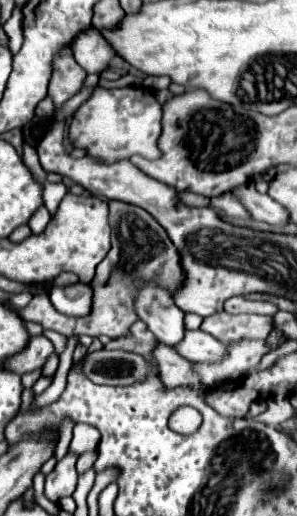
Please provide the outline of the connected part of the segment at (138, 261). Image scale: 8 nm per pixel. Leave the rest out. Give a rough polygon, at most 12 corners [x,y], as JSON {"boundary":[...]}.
{"boundary":[[110,200],[112,266],[90,314],[36,294],[20,316],[64,336],[128,336],[146,280],[172,294],[186,274],[154,216]]}

